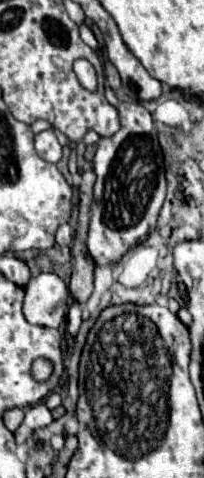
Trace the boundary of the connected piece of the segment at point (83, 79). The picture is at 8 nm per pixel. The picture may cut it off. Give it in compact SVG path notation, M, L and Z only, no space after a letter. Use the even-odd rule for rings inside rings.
M75 59L73 71L75 71L79 83L81 83L85 89L89 89L89 91L95 91L95 89L97 89L95 69L93 69L93 65L91 65L87 59Z

